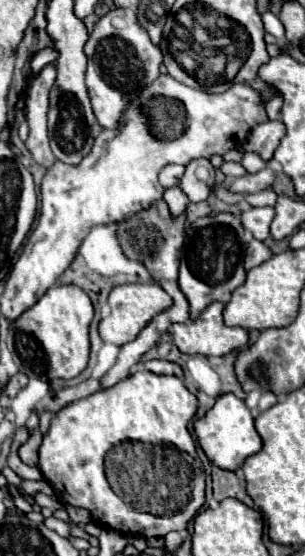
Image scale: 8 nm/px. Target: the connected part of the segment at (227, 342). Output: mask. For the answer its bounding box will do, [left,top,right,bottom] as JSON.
[170,303,248,357]

